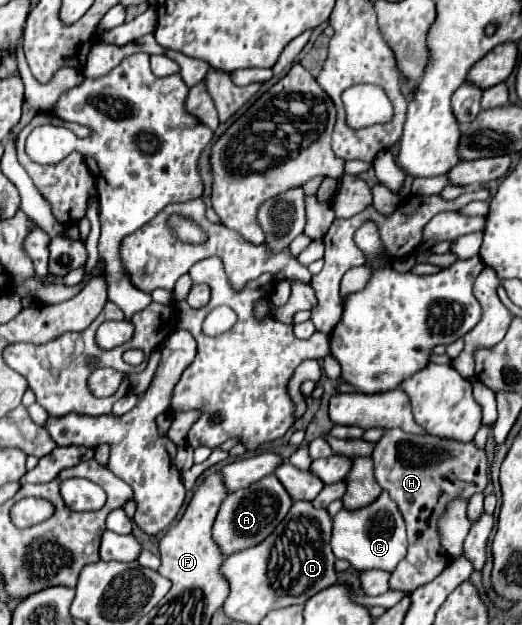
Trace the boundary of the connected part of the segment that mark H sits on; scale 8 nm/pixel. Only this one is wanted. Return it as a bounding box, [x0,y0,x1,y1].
[372,429,488,591]

